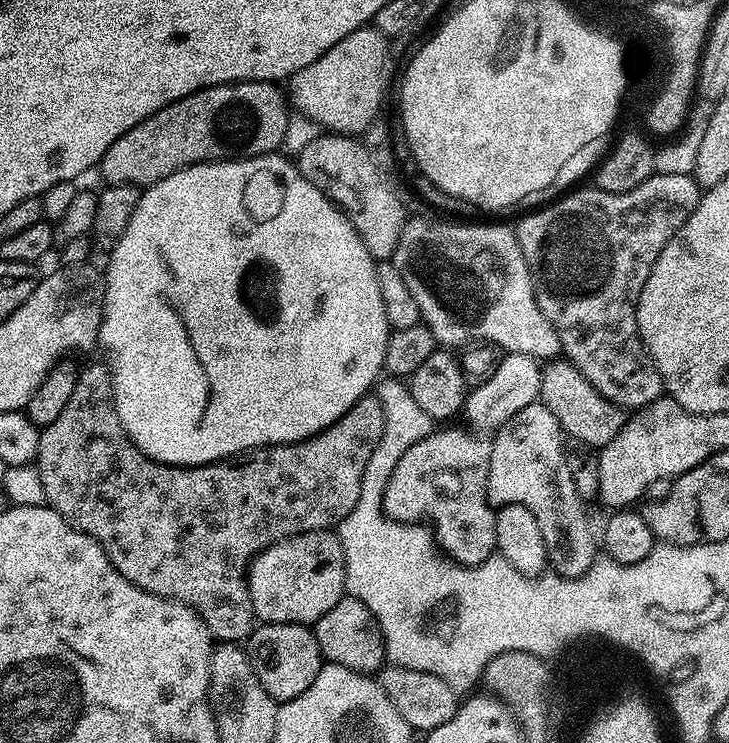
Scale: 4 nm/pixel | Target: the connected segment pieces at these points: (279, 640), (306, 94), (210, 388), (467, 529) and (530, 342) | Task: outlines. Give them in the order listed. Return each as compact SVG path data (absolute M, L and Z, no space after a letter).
M257 623L246 641L246 651L254 674L258 674L258 682L262 682L262 690L277 702L298 698L298 694L318 678L322 666L315 631L307 624Z
M374 26L346 34L346 38L330 46L318 62L310 62L310 66L302 66L302 70L288 77L286 96L291 107L329 133L351 137L363 134L381 115L388 44L386 37Z
M269 154L253 156L251 160L214 160L207 164L192 164L188 168L178 170L157 184L147 185L140 193L138 210L134 210L134 218L130 218L130 226L126 226L126 234L110 249L112 256L108 260L108 268L104 272L104 321L100 323L99 347L104 347L107 363L112 374L112 396L116 399L116 413L122 422L124 432L152 460L160 460L163 464L213 464L216 460L224 460L227 456L236 456L239 452L251 452L254 448L267 448L269 444L296 444L300 440L309 440L314 434L326 430L334 422L342 418L364 396L373 391L374 385L381 379L385 371L384 355L387 354L390 329L386 318L386 306L382 306L382 293L378 290L376 270L377 261L366 250L362 238L354 230L348 217L336 207L332 201L300 173L299 167L287 160L287 155Z
M452 426L437 427L426 438L414 442L414 446L410 446L410 450L406 450L402 458L398 458L398 466L394 466L390 482L386 482L382 512L391 520L401 520L404 524L427 522L436 537L441 553L453 564L471 566L482 563L496 552L496 512L493 505L488 503L492 446L487 439L483 440L480 437L483 435L467 427L448 427Z
M409 219L391 259L398 274L402 274L402 282L406 282L410 294L414 294L420 319L432 332L435 343L440 346L459 346L485 340L497 344L505 353L526 354L541 362L557 359L562 352L560 335L538 306L536 286L532 283L532 275L515 231L504 224L436 219L440 220Z

